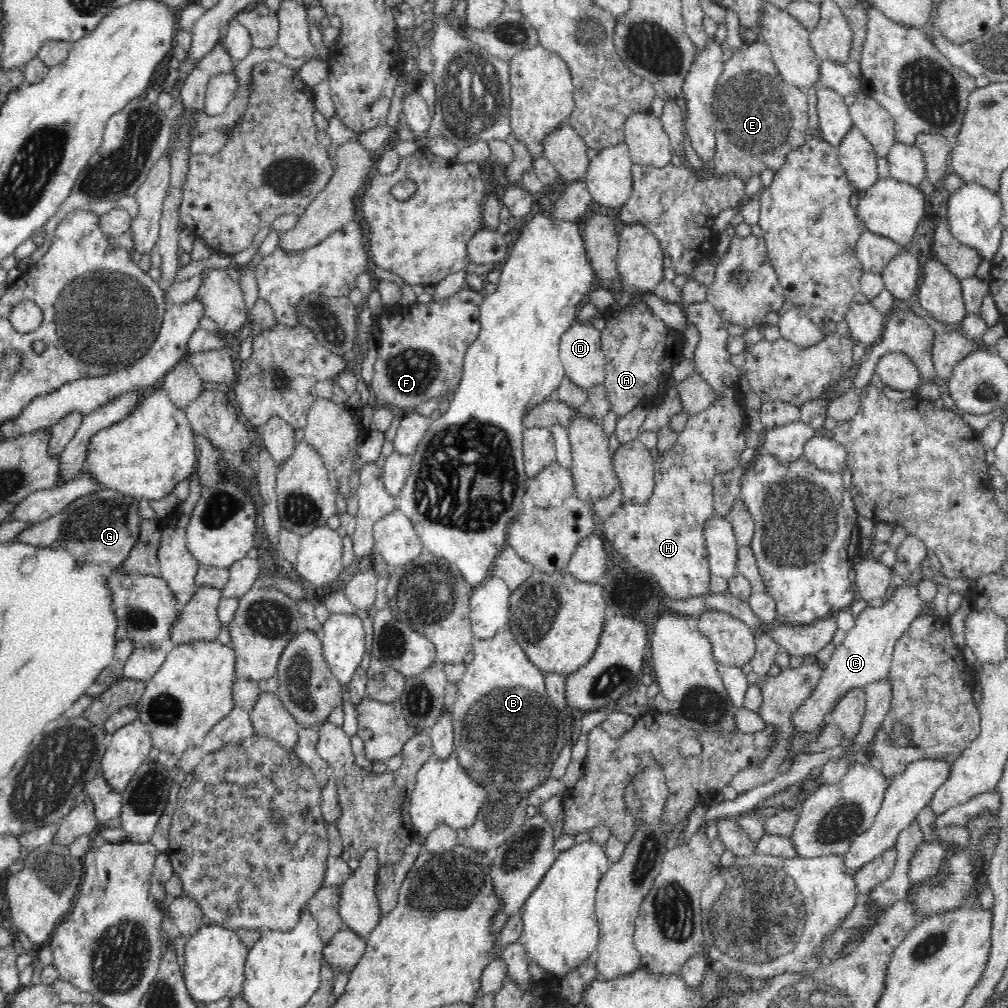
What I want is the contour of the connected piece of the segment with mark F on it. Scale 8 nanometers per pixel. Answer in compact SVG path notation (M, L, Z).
M464 285L453 295L428 304L416 302L408 306L385 306L378 314L374 331L376 360L374 360L372 381L369 383L372 403L376 406L392 408L396 414L403 415L432 398L442 396L448 390L454 390L461 377L463 358L468 345L476 340L481 327L479 306L483 297L483 291L474 291Z

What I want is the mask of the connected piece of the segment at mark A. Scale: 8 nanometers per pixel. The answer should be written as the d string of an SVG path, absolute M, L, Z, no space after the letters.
M638 301L635 305L627 305L624 307L615 307L610 308L606 312L606 322L605 322L605 328L601 331L601 343L603 352L605 353L606 363L605 363L605 377L603 380L603 385L605 386L606 394L608 395L609 401L611 402L611 408L618 417L624 416L624 414L630 412L633 410L636 406L640 406L640 402L645 399L650 400L651 395L653 395L652 392L656 392L657 388L662 388L664 386L664 380L668 380L668 376L670 376L672 372L672 352L674 352L674 345L671 345L671 341L673 340L673 329L670 329L668 326L666 326L661 320L658 320L647 308L646 305L643 304L643 302Z

